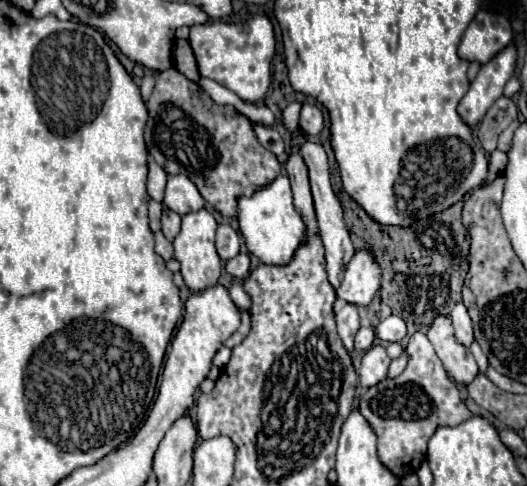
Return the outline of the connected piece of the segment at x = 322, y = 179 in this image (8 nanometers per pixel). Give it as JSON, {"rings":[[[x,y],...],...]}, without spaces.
{"rings":[[[306,142],[304,148],[300,150],[304,156],[304,162],[308,164],[308,172],[310,172],[310,186],[312,186],[312,198],[314,198],[314,210],[316,210],[316,222],[318,222],[318,234],[322,238],[324,244],[324,260],[326,260],[326,272],[328,272],[328,282],[332,284],[332,288],[336,290],[340,286],[340,280],[344,276],[344,268],[348,264],[348,260],[354,256],[354,246],[350,240],[350,234],[346,230],[344,218],[342,218],[342,206],[340,200],[336,198],[336,194],[332,192],[330,186],[330,172],[328,172],[328,158],[326,152],[320,144],[312,144]]]}

